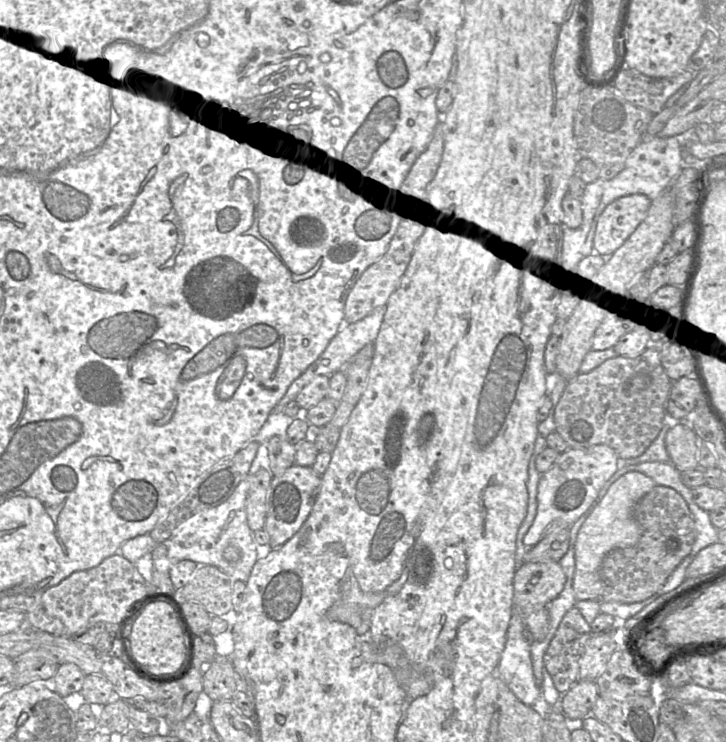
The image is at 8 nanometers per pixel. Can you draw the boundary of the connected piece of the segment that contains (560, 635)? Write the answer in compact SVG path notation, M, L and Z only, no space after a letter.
M573 607L563 617L544 655L544 667L560 693L579 680L580 659L592 634L590 624Z

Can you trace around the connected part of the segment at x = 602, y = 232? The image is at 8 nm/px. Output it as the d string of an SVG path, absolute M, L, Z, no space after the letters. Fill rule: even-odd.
M644 194L627 195L611 202L605 208L597 223L594 237L595 253L603 257L609 257L618 250L645 219L650 205L650 198Z

